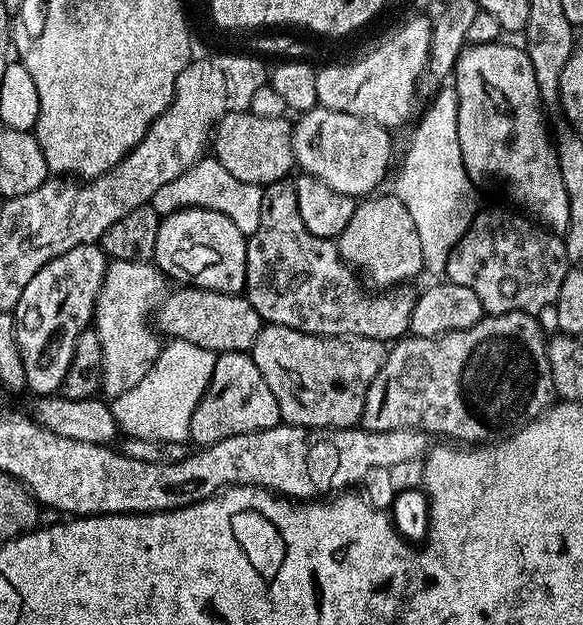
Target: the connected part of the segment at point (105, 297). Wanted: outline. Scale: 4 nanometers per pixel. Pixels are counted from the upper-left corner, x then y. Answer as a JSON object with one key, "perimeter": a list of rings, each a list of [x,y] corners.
{"perimeter":[[[111,260],[107,264],[104,283],[94,304],[92,322],[93,329],[100,335],[100,347],[104,350],[101,392],[107,393],[107,398],[113,399],[124,395],[124,391],[132,391],[132,387],[136,387],[136,383],[140,383],[140,379],[144,379],[156,363],[163,342],[152,324],[152,314],[167,292],[166,274],[151,262]]]}

